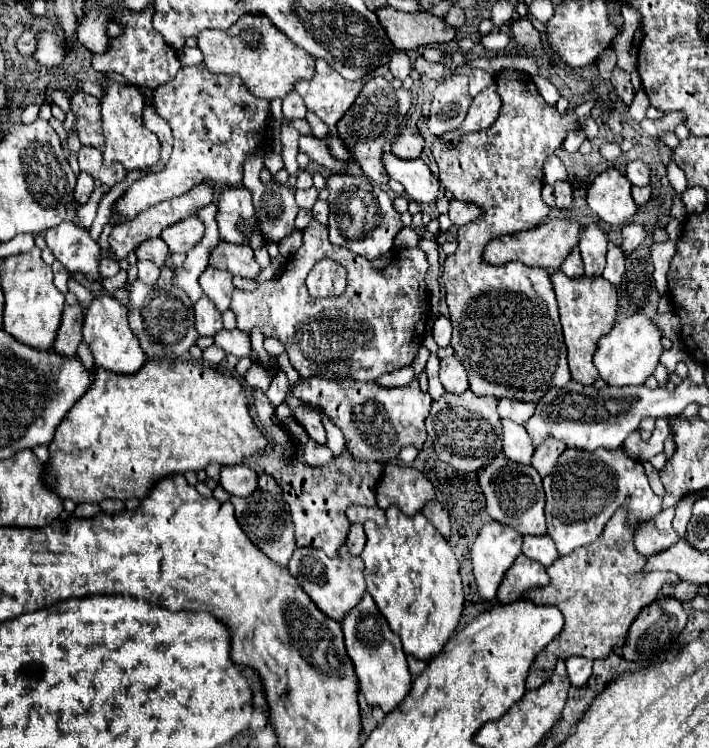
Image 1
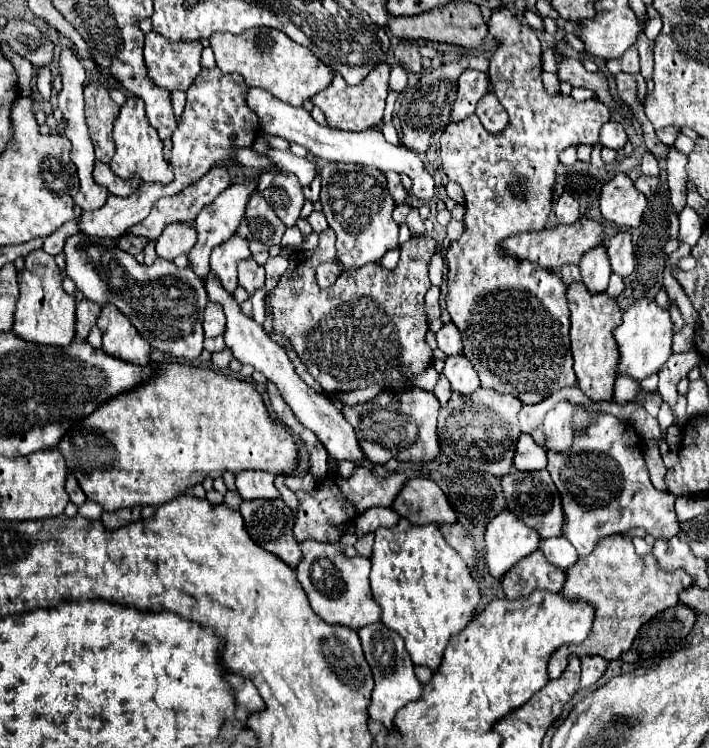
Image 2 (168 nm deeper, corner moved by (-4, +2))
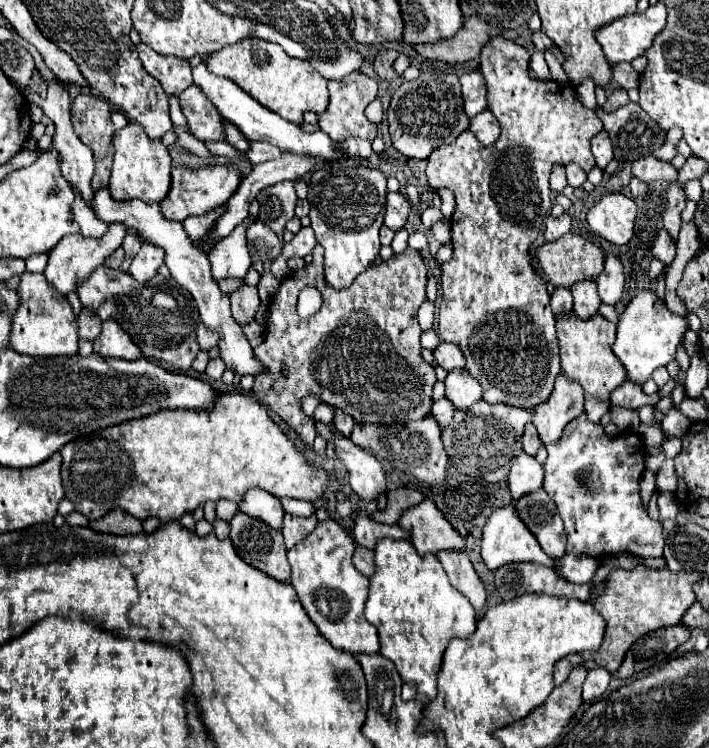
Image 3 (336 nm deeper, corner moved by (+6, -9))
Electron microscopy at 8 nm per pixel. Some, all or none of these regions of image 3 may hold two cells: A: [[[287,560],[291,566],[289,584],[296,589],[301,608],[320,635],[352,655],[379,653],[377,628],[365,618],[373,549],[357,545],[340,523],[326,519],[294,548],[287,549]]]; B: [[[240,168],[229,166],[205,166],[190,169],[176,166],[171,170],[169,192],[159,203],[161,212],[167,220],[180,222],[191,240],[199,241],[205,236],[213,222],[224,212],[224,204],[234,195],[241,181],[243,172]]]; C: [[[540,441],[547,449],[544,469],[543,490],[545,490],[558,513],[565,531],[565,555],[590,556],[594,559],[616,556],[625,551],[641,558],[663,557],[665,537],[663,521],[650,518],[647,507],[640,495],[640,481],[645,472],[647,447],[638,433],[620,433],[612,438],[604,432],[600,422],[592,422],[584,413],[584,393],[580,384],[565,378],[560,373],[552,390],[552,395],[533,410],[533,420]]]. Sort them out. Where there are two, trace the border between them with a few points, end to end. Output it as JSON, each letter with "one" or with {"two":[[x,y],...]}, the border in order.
{"A":{"two":[[356,544],[351,555],[351,562],[362,574],[368,577]]},"B":{"two":[[223,205],[214,207],[200,215],[190,215],[181,223]]},"C":{"two":[[583,413],[576,416],[563,429],[557,442],[546,446]]}}

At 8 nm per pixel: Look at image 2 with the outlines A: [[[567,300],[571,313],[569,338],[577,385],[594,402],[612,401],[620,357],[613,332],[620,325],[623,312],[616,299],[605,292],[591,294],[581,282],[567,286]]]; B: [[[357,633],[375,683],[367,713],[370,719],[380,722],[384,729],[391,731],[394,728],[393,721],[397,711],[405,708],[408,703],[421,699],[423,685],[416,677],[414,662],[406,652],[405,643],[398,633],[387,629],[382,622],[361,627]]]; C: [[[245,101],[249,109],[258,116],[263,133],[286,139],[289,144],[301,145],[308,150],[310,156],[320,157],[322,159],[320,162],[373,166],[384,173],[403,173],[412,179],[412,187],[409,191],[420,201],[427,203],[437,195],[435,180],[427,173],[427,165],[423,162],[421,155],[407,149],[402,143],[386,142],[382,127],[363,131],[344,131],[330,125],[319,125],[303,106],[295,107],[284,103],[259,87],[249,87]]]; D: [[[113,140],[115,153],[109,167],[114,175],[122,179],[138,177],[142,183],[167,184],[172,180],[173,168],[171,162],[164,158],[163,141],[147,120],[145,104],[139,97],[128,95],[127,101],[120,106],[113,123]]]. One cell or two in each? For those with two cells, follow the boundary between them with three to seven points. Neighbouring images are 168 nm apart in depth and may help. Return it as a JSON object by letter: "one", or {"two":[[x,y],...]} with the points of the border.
{"A":"one","B":"one","C":"one","D":"one"}

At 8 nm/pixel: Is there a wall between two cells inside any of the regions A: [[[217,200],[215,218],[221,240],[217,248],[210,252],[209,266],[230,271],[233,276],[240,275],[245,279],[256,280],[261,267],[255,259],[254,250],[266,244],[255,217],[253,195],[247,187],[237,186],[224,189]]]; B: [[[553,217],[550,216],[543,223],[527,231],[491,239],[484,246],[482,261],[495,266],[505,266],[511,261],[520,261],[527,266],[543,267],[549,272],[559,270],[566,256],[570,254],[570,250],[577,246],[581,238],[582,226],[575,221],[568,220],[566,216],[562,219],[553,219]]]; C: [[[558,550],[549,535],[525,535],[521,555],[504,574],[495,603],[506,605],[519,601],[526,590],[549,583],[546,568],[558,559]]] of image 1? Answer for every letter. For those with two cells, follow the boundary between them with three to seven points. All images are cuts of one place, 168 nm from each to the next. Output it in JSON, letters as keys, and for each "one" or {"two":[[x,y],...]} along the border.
{"A":{"two":[[221,240],[242,243],[248,245],[253,250]]},"B":"one","C":{"two":[[521,554],[523,553],[537,560],[545,568]]}}

